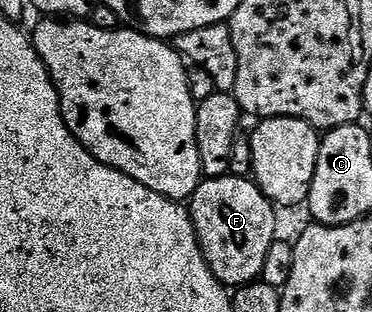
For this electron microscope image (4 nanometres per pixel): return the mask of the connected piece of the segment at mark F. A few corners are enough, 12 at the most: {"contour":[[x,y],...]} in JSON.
{"contour":[[202,180],[188,202],[226,287],[260,278],[278,210],[256,181]]}

